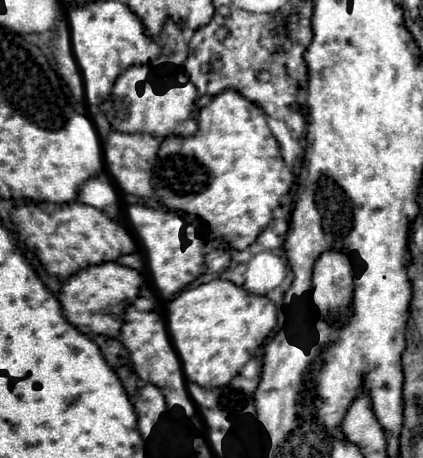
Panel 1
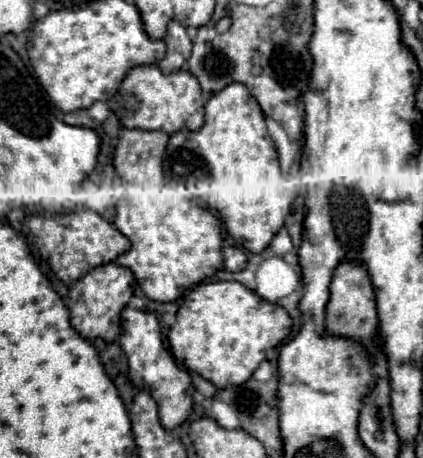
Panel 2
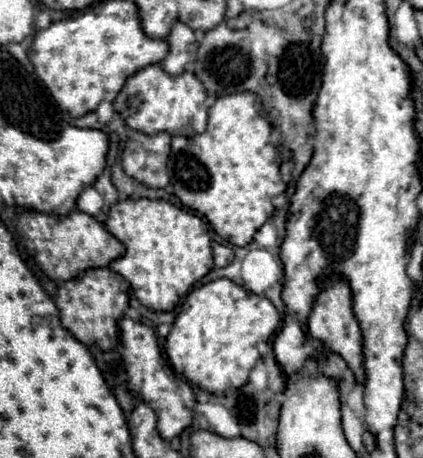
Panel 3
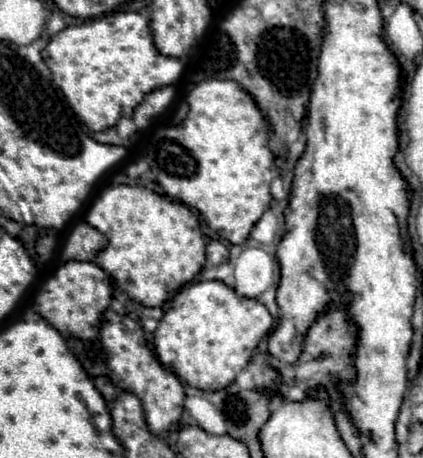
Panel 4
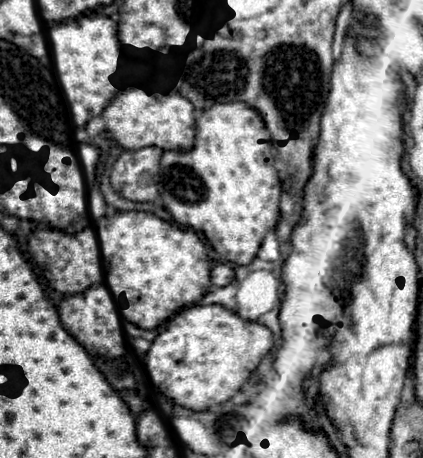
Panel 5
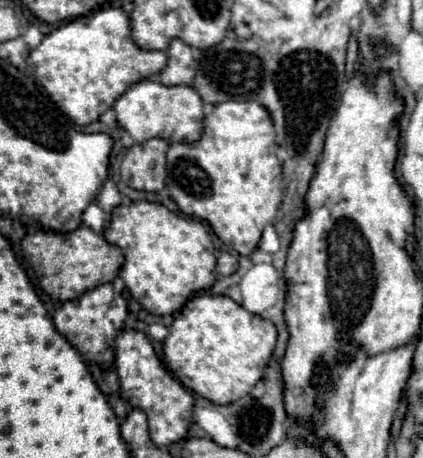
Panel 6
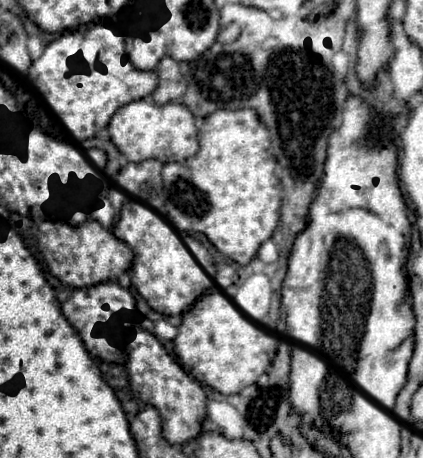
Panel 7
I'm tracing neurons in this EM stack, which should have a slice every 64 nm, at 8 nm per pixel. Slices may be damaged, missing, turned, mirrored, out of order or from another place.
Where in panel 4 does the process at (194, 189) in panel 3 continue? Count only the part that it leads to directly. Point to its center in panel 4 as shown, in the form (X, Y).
(220, 163)

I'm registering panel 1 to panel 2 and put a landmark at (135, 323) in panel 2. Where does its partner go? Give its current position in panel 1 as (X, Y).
(142, 326)

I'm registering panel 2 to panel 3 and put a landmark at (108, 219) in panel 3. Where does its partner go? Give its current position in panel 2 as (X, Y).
(116, 219)

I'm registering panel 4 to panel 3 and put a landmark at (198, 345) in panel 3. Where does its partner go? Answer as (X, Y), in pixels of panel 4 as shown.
(187, 339)

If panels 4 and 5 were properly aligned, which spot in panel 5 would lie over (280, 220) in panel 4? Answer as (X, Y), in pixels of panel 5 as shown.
(285, 236)

